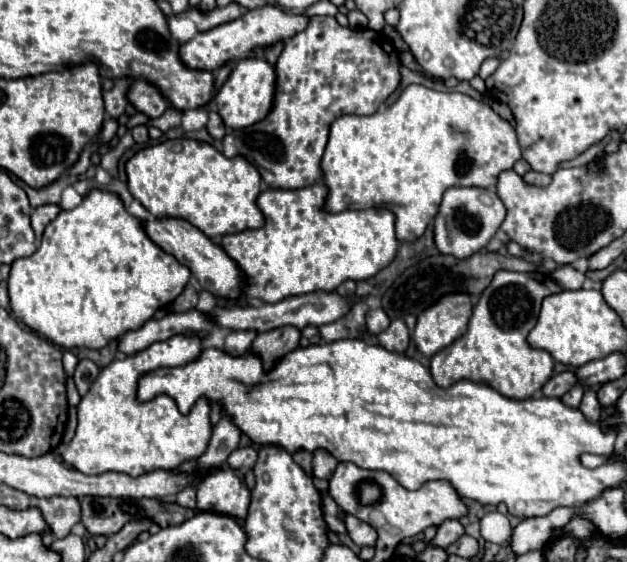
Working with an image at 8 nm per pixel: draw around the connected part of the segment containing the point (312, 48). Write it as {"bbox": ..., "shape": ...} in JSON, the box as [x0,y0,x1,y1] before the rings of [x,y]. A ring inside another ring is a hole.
{"bbox":[223,16,401,190],"shape":[[[313,16],[303,32],[285,42],[285,48],[277,60],[277,92],[273,110],[265,120],[249,128],[229,130],[223,138],[223,154],[227,158],[243,156],[249,160],[259,170],[263,182],[269,188],[297,190],[315,184],[321,178],[319,164],[329,140],[331,124],[343,114],[375,114],[377,108],[399,88],[399,70],[401,60],[385,34],[369,28],[349,30],[341,26],[333,16]]]}

